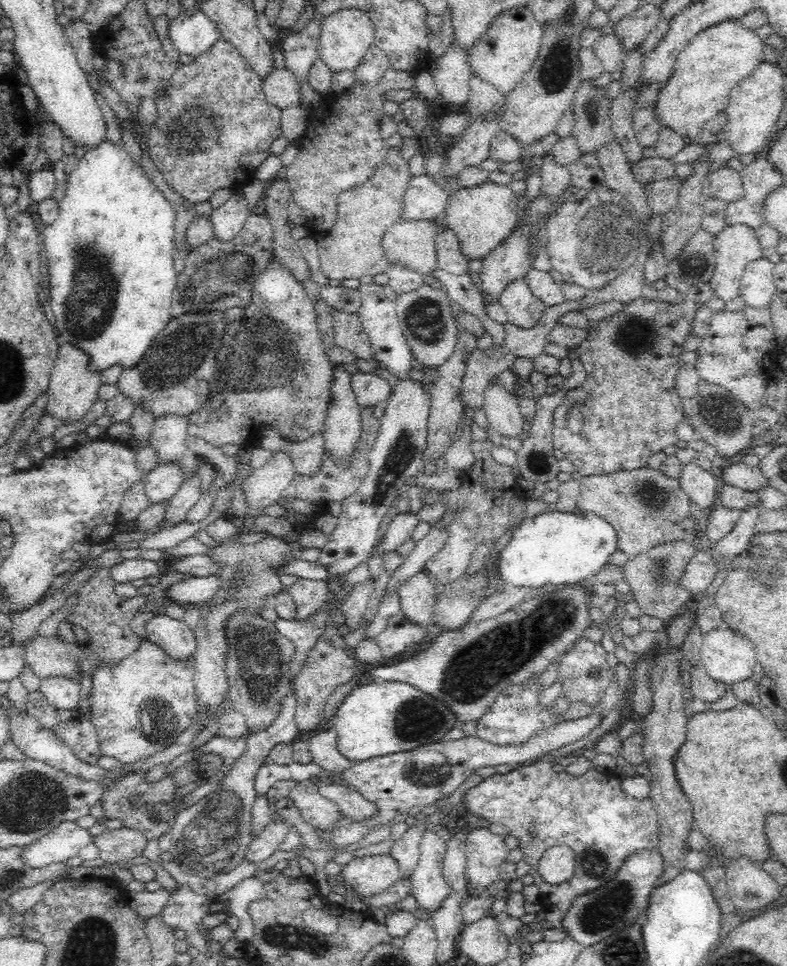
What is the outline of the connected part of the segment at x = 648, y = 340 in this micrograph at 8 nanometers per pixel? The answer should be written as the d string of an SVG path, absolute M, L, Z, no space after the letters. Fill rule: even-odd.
M706 282L690 286L683 302L692 302L694 306L680 304L676 310L678 316L672 316L672 304L668 302L658 299L646 301L639 297L628 302L622 311L610 318L598 320L594 329L588 331L585 340L573 350L584 366L586 378L580 386L566 392L562 404L554 412L552 426L554 447L560 449L573 462L580 477L642 468L647 466L650 456L661 451L664 446L678 441L676 427L685 421L681 398L675 387L678 358L684 350L686 336L691 334L692 312L706 305L713 295L712 288ZM580 400L584 402L580 410L582 428L580 432L572 433L566 427L567 415Z

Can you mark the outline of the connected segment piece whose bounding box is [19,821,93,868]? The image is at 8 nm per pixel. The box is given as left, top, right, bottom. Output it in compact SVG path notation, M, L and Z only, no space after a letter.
M74 821L62 822L48 835L27 845L19 857L30 868L42 868L77 856L81 848L92 842L93 836L86 828L80 828Z

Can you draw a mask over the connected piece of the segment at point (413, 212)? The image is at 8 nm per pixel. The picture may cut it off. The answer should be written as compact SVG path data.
M426 172L407 182L401 206L403 220L432 220L444 216L450 196Z

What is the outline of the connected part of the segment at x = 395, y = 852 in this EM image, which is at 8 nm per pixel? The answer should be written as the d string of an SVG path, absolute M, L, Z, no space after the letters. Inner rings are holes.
M410 826L400 840L395 840L389 852L399 866L399 874L402 879L409 878L414 872L416 865L419 862L421 850L419 849L422 836L425 830L421 827Z

